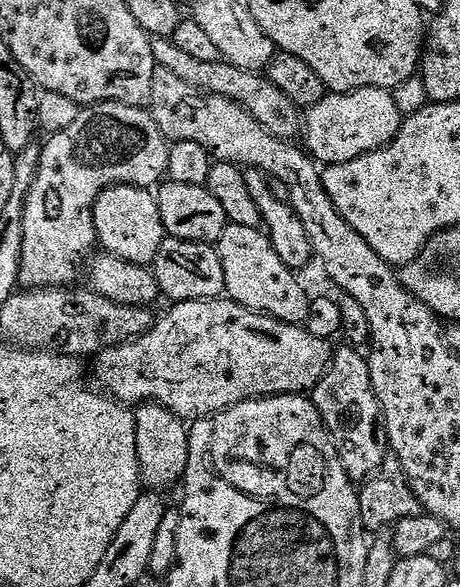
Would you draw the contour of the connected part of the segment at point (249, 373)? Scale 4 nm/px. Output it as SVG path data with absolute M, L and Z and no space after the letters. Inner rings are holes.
M229 298L183 300L171 308L174 309L163 320L161 317L137 340L106 348L97 357L101 387L113 399L127 406L163 404L183 420L193 422L215 416L245 400L309 393L325 378L332 361L331 345L314 337L305 327L285 324L274 316L263 316Z

